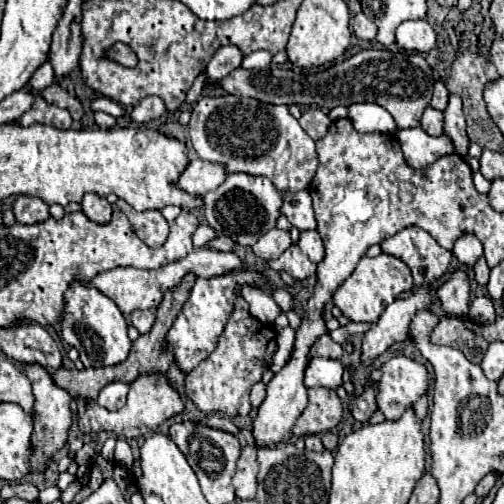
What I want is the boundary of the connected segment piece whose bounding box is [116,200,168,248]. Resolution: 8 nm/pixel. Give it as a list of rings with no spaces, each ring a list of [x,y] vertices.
[[[118,200],[116,206],[128,216],[134,232],[142,242],[146,242],[150,248],[158,248],[164,244],[168,238],[168,222],[158,210],[146,210],[146,212],[136,212],[130,204],[124,200]]]

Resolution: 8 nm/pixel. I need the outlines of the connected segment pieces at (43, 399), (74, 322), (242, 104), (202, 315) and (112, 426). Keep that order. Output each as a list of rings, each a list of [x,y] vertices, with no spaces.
[[[26,364],[26,376],[32,384],[34,390],[34,412],[32,412],[32,420],[34,420],[34,432],[32,432],[32,452],[34,458],[30,456],[30,472],[32,474],[44,474],[46,468],[52,462],[52,456],[66,444],[68,440],[68,430],[72,424],[72,410],[70,410],[70,396],[68,392],[64,392],[62,388],[56,388],[56,384],[52,384],[50,374],[46,372],[46,368],[42,368],[40,364]]]
[[[74,282],[66,292],[66,306],[62,318],[62,338],[78,348],[80,360],[86,368],[116,366],[128,358],[132,340],[128,338],[128,324],[118,306],[96,288]]]
[[[202,96],[192,108],[192,118],[188,122],[188,132],[192,138],[192,146],[204,160],[216,160],[220,164],[228,164],[228,172],[244,172],[250,176],[266,176],[272,180],[278,192],[298,192],[306,190],[316,174],[318,156],[315,141],[302,130],[298,120],[288,112],[288,106],[272,106],[258,102],[254,98],[242,96]]]
[[[240,270],[232,274],[224,274],[218,278],[208,278],[208,280],[196,280],[194,288],[190,292],[190,298],[186,300],[184,308],[180,310],[178,318],[174,320],[170,332],[166,334],[166,348],[174,354],[176,366],[180,372],[188,374],[194,370],[212,350],[216,348],[216,340],[220,338],[220,332],[224,330],[224,324],[228,322],[228,316],[232,314],[234,308],[234,298],[238,296],[234,292],[236,286],[242,284],[252,284],[252,286],[266,286],[266,280],[252,270]]]
[[[152,374],[152,376],[140,376],[138,380],[134,380],[130,384],[130,392],[128,392],[128,402],[124,408],[108,412],[106,408],[100,408],[98,404],[88,404],[86,412],[82,416],[78,416],[78,428],[82,434],[96,434],[100,430],[106,432],[116,432],[124,438],[138,438],[138,436],[146,436],[150,432],[154,432],[164,420],[172,418],[174,414],[180,414],[184,410],[184,404],[178,396],[178,392],[168,384],[164,374]]]

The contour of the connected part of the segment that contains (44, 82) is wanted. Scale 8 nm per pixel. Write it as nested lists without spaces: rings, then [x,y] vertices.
[[[44,62],[32,76],[32,80],[28,82],[28,86],[34,90],[34,92],[42,92],[46,86],[50,86],[54,82],[54,70],[50,66],[50,62]]]

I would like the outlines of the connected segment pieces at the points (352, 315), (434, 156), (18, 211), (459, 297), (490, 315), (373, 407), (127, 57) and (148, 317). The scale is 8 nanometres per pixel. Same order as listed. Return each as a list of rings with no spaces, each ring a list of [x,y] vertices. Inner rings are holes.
[[[380,254],[376,258],[360,258],[356,270],[344,280],[344,284],[334,292],[332,300],[340,308],[340,312],[352,322],[378,322],[380,314],[388,304],[396,300],[396,296],[404,290],[412,290],[412,274],[410,268],[396,256]]]
[[[422,128],[398,130],[396,132],[396,138],[398,138],[400,146],[402,146],[404,160],[414,170],[426,168],[428,164],[436,162],[440,156],[446,156],[446,154],[452,154],[454,152],[452,142],[448,140],[446,134],[434,138],[434,136],[428,136]]]
[[[18,196],[12,210],[20,224],[38,224],[50,218],[48,204],[34,196]]]
[[[456,270],[452,278],[438,288],[438,300],[442,310],[452,318],[468,316],[468,300],[470,300],[470,282],[464,270]]]
[[[489,296],[475,298],[469,307],[469,318],[479,324],[492,324],[496,320],[496,312]]]
[[[376,382],[370,384],[370,388],[366,388],[356,400],[354,400],[354,418],[358,422],[366,422],[370,420],[370,416],[378,410],[378,404],[376,404]]]
[[[116,42],[114,46],[110,46],[106,56],[110,60],[116,60],[122,66],[134,66],[136,64],[136,54],[126,44],[122,44],[122,42]]]
[[[134,310],[130,314],[130,322],[140,334],[146,334],[152,328],[154,320],[156,320],[156,310]]]

